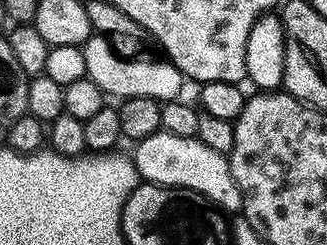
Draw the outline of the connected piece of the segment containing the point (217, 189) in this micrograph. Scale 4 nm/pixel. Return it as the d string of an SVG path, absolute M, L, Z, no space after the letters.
M160 132L136 142L134 149L137 150L131 153L131 160L142 182L172 185L175 189L190 189L202 193L222 211L240 210L241 196L231 175L229 158L219 151L211 151L207 143L197 140L196 137L180 137Z

